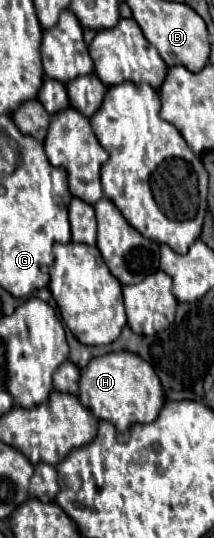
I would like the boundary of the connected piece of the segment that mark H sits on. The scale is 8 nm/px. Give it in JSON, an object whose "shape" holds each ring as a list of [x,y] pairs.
{"shape":[[[110,352],[94,358],[80,378],[78,398],[98,420],[112,422],[120,432],[134,424],[152,422],[164,406],[164,392],[154,368],[132,352]]]}

